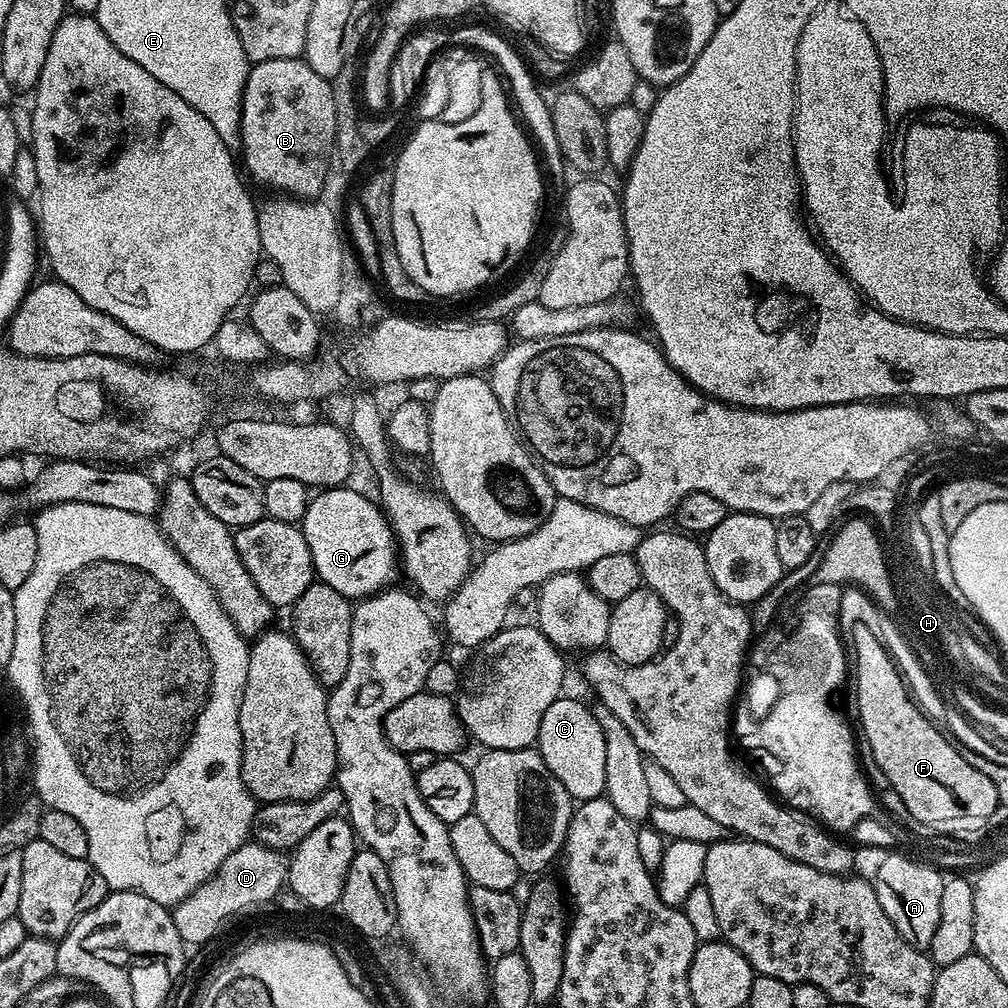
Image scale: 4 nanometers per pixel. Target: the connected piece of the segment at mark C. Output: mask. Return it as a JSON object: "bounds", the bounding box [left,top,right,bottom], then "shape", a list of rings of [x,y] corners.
{"bounds":[535,698,606,802],"shape":[[[559,698],[554,701],[542,716],[535,743],[550,774],[554,774],[554,778],[558,778],[562,786],[566,786],[573,801],[583,802],[605,795],[606,738],[602,734],[602,726],[598,726],[595,711],[591,707],[587,708],[580,700]]]}

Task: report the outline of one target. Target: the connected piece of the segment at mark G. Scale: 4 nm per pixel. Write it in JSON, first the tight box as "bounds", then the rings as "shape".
{"bounds":[302,486,398,602],"shape":[[[349,486],[339,488],[326,488],[317,491],[308,501],[308,509],[302,521],[302,531],[306,542],[310,546],[312,567],[319,583],[334,586],[338,594],[347,600],[359,602],[366,596],[375,596],[376,593],[385,591],[388,584],[398,576],[398,549],[396,535],[393,534],[384,509],[371,495],[363,496]]]}

